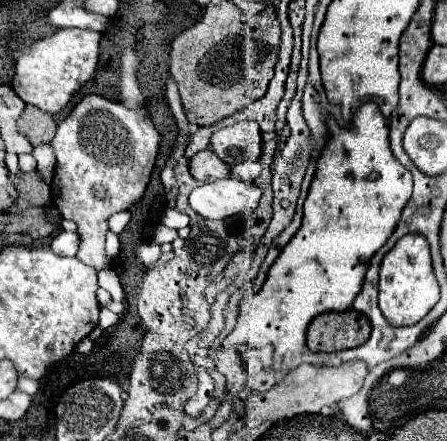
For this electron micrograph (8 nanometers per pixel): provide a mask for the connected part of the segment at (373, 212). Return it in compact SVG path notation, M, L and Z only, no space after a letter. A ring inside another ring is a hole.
M364 102L356 116L354 128L340 128L332 116L326 118L330 130L328 144L316 160L316 174L304 202L302 226L292 238L298 246L286 246L278 260L268 270L268 278L258 294L252 294L240 302L240 314L234 332L228 336L230 344L250 344L262 348L272 344L276 350L302 352L306 346L306 330L314 316L322 312L342 312L352 306L356 294L362 288L370 258L380 246L386 244L394 232L402 208L412 194L412 174L394 158L390 150L390 122L384 118L376 102Z

